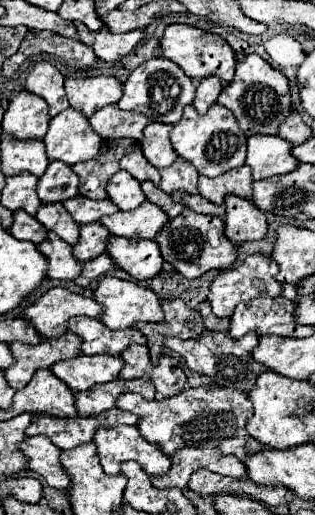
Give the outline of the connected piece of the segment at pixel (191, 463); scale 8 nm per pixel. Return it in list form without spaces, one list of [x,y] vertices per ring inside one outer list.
[[[185,446],[177,450],[171,458],[171,470],[165,476],[153,476],[151,482],[155,488],[187,488],[191,474],[199,468],[209,468],[215,474],[231,476],[231,478],[245,478],[247,470],[245,464],[235,456],[223,456],[219,450],[205,450],[205,448],[191,448]]]

